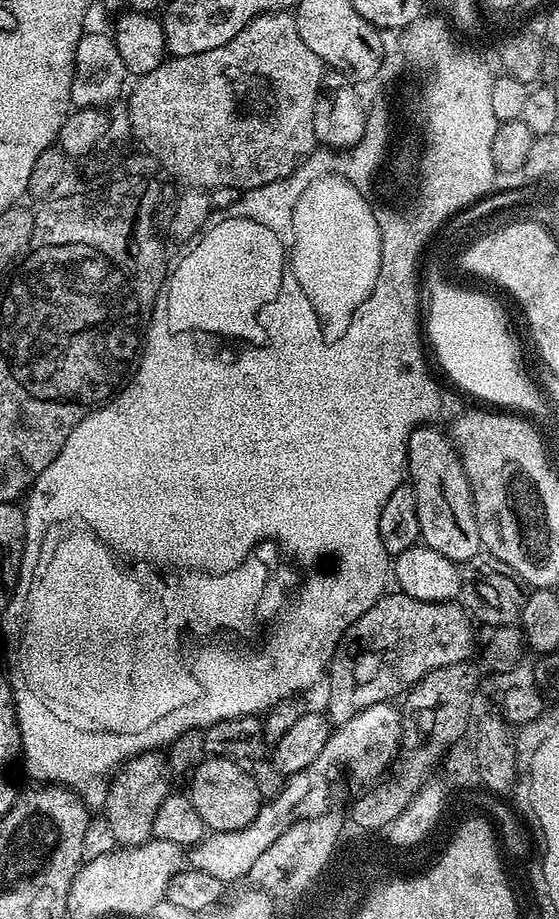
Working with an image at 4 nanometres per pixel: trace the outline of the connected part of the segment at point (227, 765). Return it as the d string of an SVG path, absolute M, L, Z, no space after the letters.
M220 756L205 758L191 775L190 795L194 810L202 814L202 822L208 832L229 832L248 828L256 820L262 797L256 780L247 772L247 767L234 760L223 760Z

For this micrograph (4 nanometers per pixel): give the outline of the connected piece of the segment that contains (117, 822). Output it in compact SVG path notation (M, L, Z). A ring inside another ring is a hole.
M156 754L133 756L111 777L108 785L108 803L106 819L110 830L114 830L117 845L133 848L153 839L154 818L158 815L158 806L166 802L170 794L168 788L169 769L165 761Z

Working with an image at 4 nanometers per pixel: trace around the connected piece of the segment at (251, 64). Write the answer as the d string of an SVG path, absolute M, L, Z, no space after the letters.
M291 11L254 18L218 50L165 59L158 70L150 70L135 83L128 100L128 120L135 139L150 142L148 151L189 189L261 188L286 178L317 151L314 110L322 102L326 65L302 42Z

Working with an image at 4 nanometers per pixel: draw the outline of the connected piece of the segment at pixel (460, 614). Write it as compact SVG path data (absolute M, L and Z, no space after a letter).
M401 592L383 595L345 636L339 654L330 666L328 712L326 711L329 721L338 726L345 724L372 705L389 703L397 699L398 695L401 697L426 674L441 669L442 666L469 661L474 650L473 629L475 630L473 621L464 606L455 601L424 603Z

